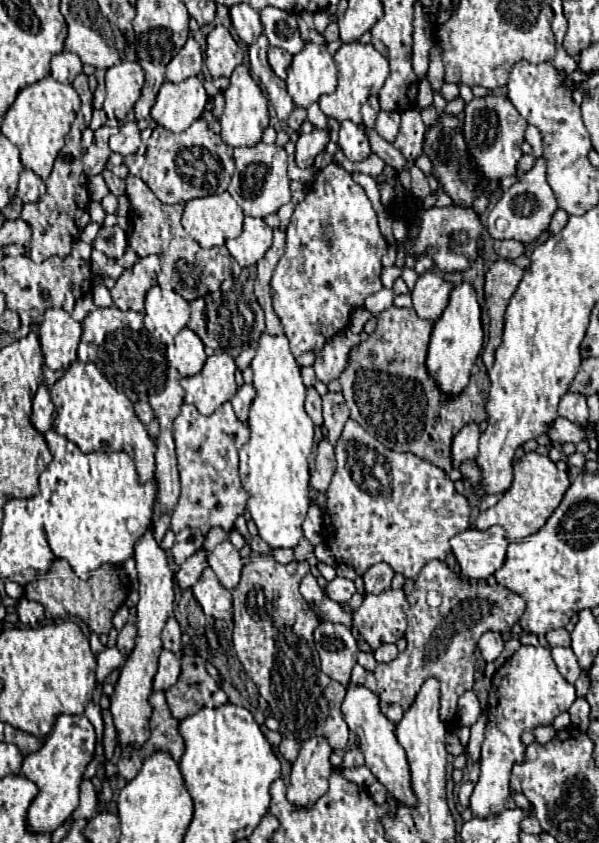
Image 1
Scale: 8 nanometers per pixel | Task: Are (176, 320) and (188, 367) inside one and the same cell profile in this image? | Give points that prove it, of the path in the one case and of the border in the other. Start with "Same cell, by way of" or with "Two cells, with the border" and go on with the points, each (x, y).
Two cells, with the border (171, 345), (173, 339), (182, 330), (184, 330), (184, 328), (187, 327)

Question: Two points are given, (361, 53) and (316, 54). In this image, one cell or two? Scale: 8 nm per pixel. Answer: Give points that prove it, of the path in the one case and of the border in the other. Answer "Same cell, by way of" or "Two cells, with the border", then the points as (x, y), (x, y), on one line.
Two cells, with the border (317, 102), (320, 99), (320, 96), (333, 94), (336, 91), (337, 68), (336, 63), (333, 59), (333, 55)

